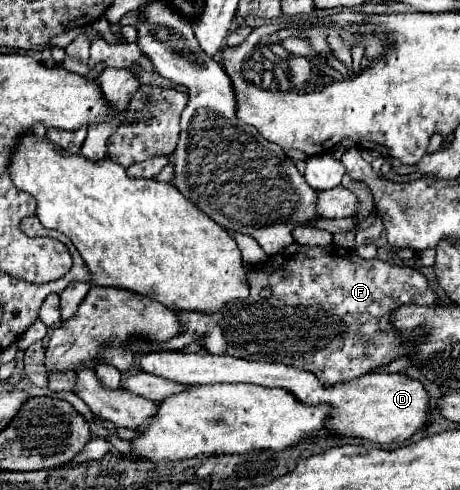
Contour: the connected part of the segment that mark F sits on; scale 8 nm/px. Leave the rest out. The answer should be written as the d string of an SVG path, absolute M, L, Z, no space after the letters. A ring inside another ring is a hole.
M293 244L285 248L283 254L275 254L269 258L267 266L247 266L251 294L243 300L235 300L225 306L225 310L215 312L211 316L199 312L179 312L183 330L177 338L169 340L163 346L147 346L141 342L133 344L133 354L139 356L149 350L181 350L197 336L205 336L203 346L209 354L235 356L247 360L263 360L263 362L281 362L287 366L297 366L301 370L309 370L317 374L317 378L325 386L335 386L339 382L347 382L359 376L365 376L379 366L385 366L397 358L403 358L409 352L407 342L401 338L401 332L393 326L393 314L401 306L419 304L419 306L439 306L439 298L429 286L427 278L415 268L393 266L389 262L381 262L379 258L363 260L353 250L339 248L335 244L329 246L301 246ZM261 284L271 290L267 300L261 300Z

